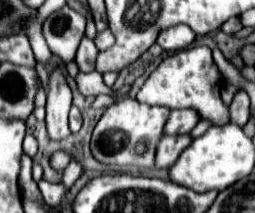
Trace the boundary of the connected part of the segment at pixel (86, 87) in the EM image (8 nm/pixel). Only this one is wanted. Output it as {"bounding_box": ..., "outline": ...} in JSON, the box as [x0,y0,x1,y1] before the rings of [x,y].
{"bounding_box":[75,72,130,99],"outline":[[[79,72],[79,76],[75,78],[75,82],[77,82],[77,86],[79,86],[79,90],[81,90],[83,96],[91,96],[91,94],[93,94],[93,96],[98,96],[100,94],[105,94],[116,99],[122,95],[126,96],[130,90],[130,86],[124,86],[118,91],[114,91],[112,88],[109,88],[109,86],[105,86],[103,74],[101,74],[101,72],[91,72],[91,74]]]}

